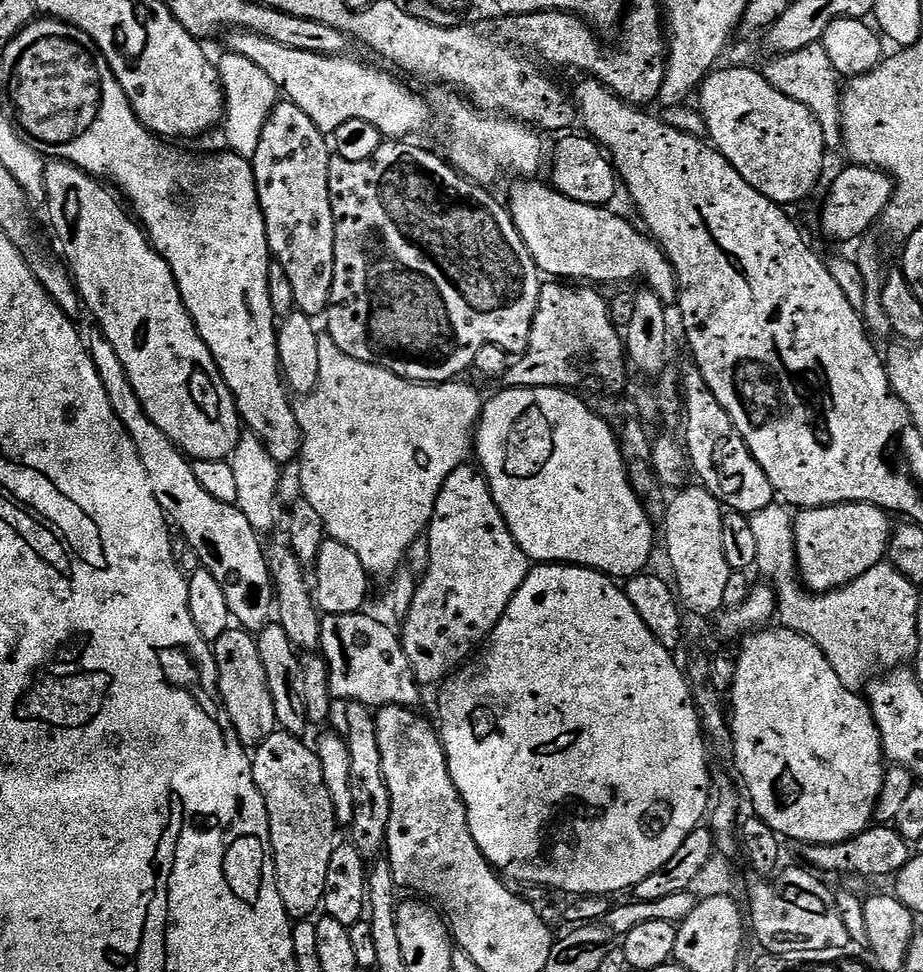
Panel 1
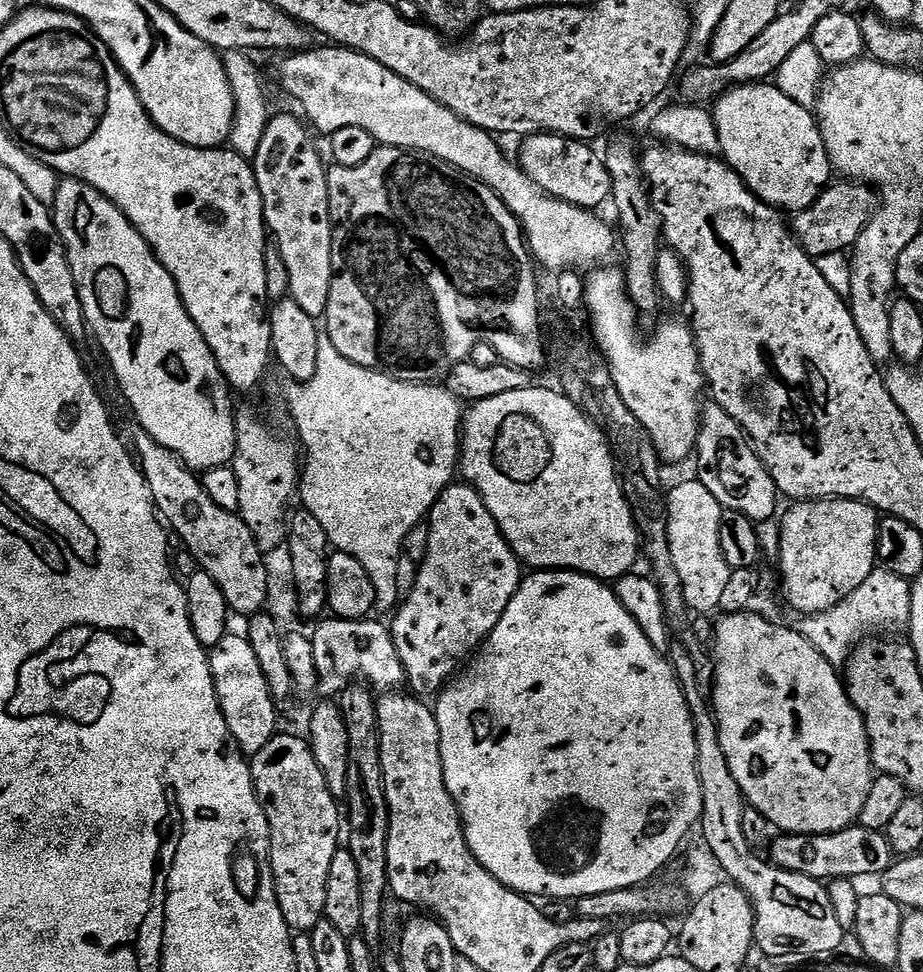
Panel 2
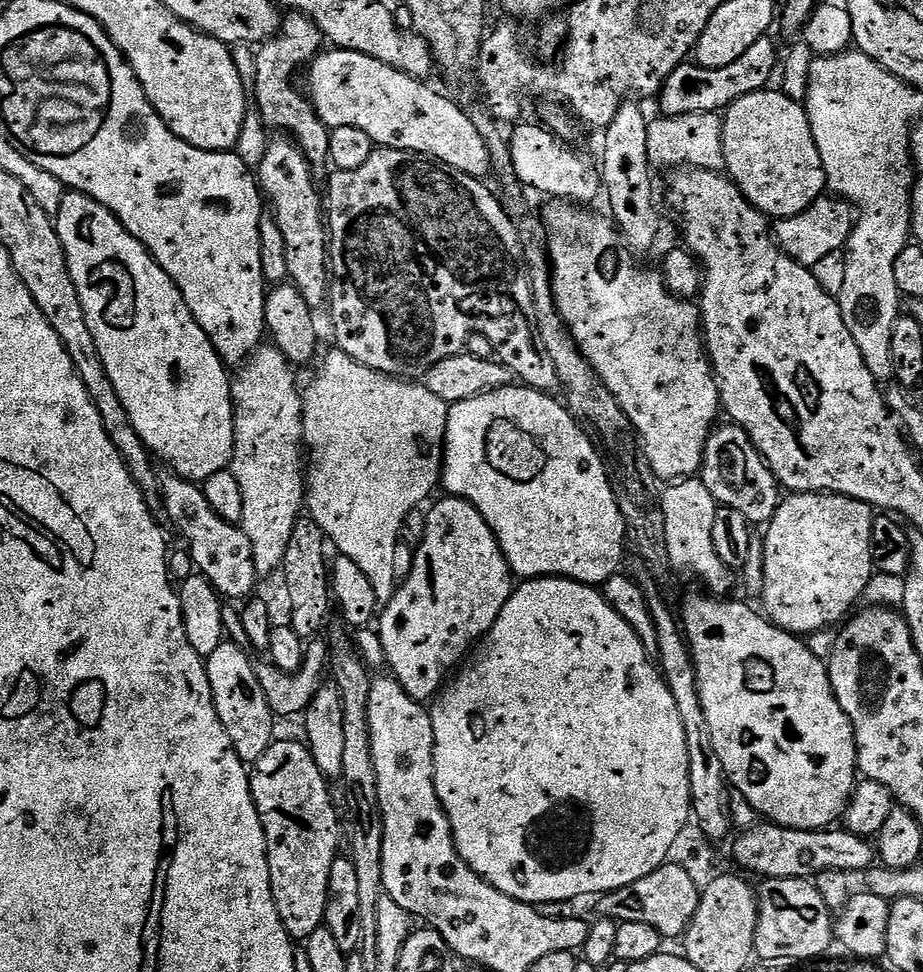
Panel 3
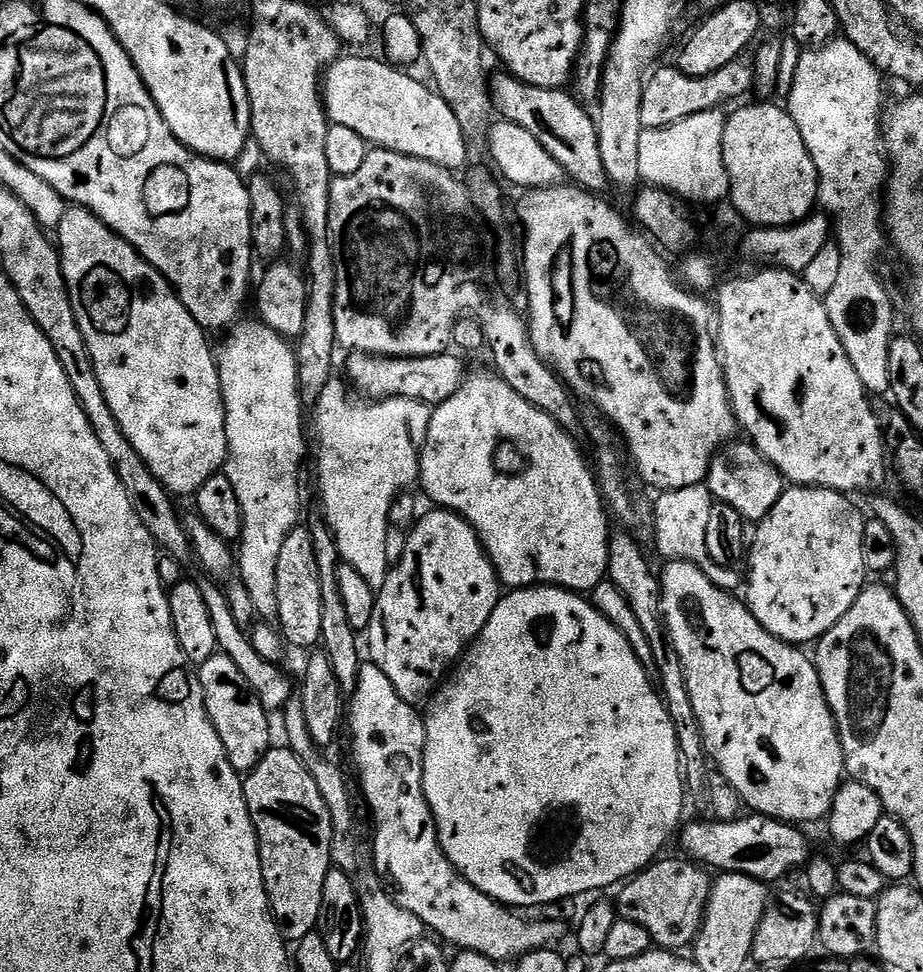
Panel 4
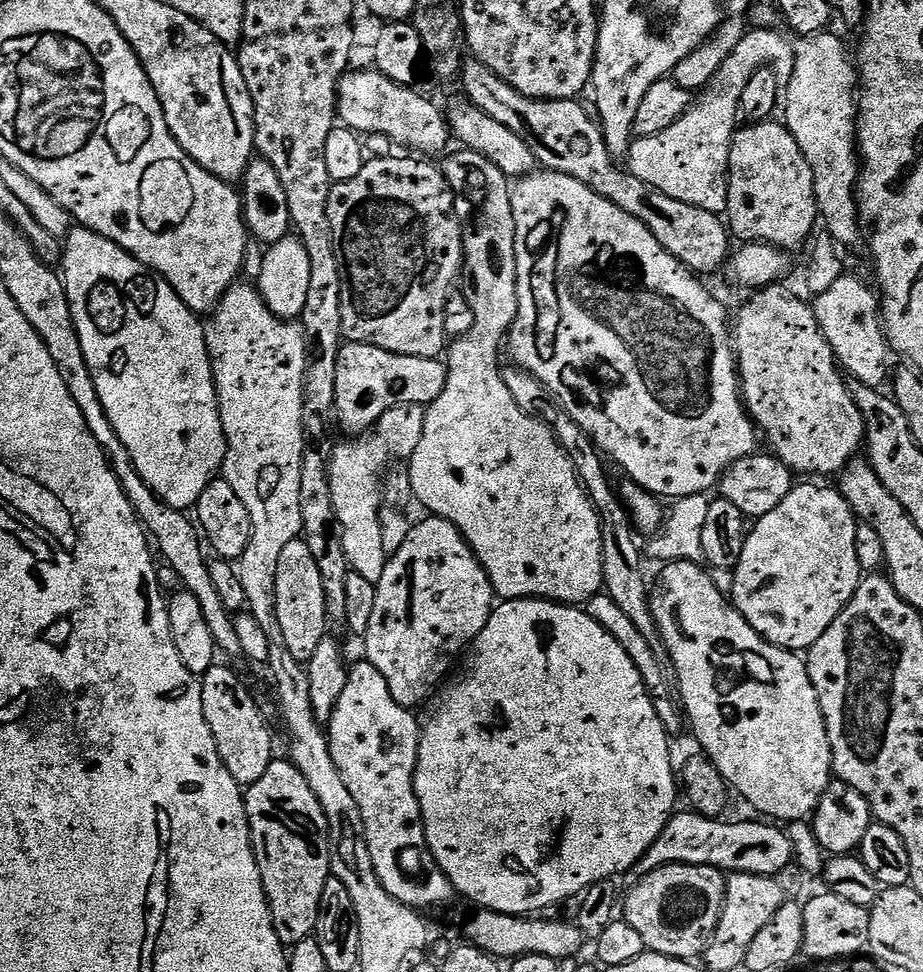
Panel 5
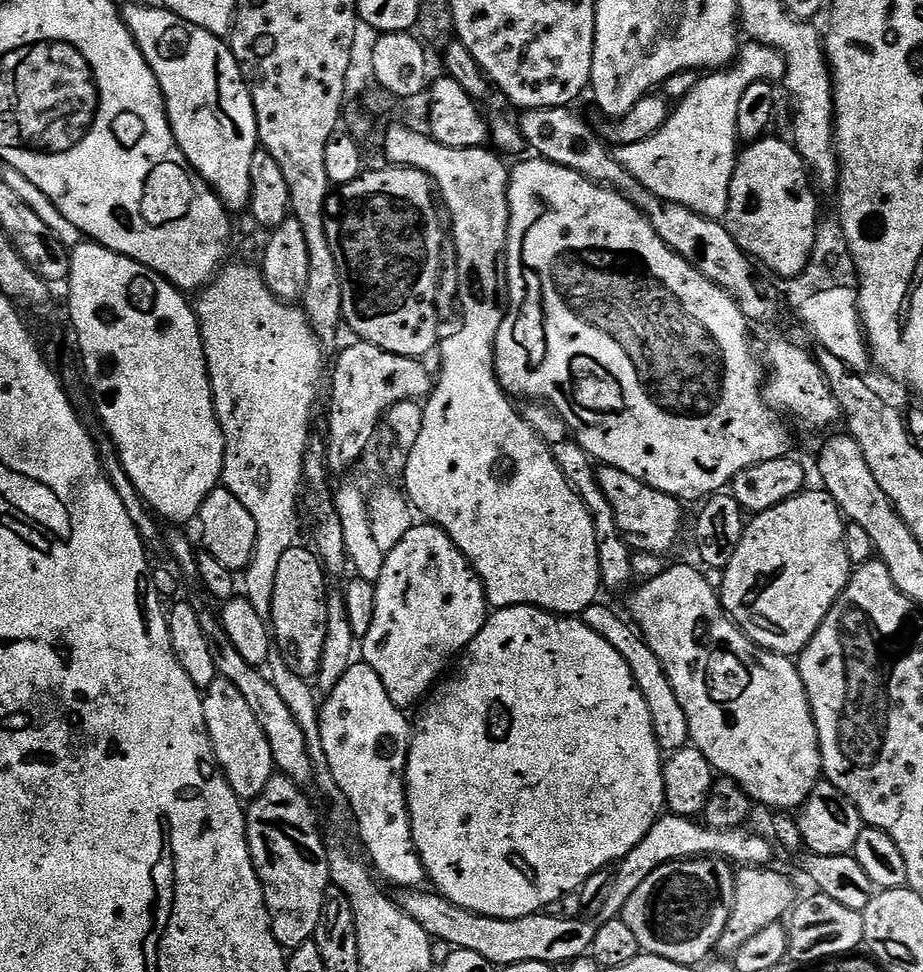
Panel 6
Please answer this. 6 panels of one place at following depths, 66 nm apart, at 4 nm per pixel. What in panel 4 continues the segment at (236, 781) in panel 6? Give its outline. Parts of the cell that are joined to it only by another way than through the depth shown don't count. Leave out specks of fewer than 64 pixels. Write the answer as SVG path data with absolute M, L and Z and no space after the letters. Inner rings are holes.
M225 654L211 656L204 664L199 665L198 675L204 686L208 716L214 722L222 744L226 746L230 762L241 774L251 772L274 744L272 728L268 725L270 712L263 708L262 702L237 663Z

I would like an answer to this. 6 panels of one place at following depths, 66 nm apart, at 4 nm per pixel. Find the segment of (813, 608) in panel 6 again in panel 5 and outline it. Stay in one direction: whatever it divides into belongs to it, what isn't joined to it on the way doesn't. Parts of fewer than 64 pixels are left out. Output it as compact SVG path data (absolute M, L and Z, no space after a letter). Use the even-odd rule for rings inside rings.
M797 483L770 514L759 517L753 523L756 525L747 529L741 556L731 573L732 592L730 588L730 599L742 618L746 618L762 638L779 648L797 654L812 648L850 598L854 598L860 585L862 573L855 545L857 523L856 513L835 487Z

